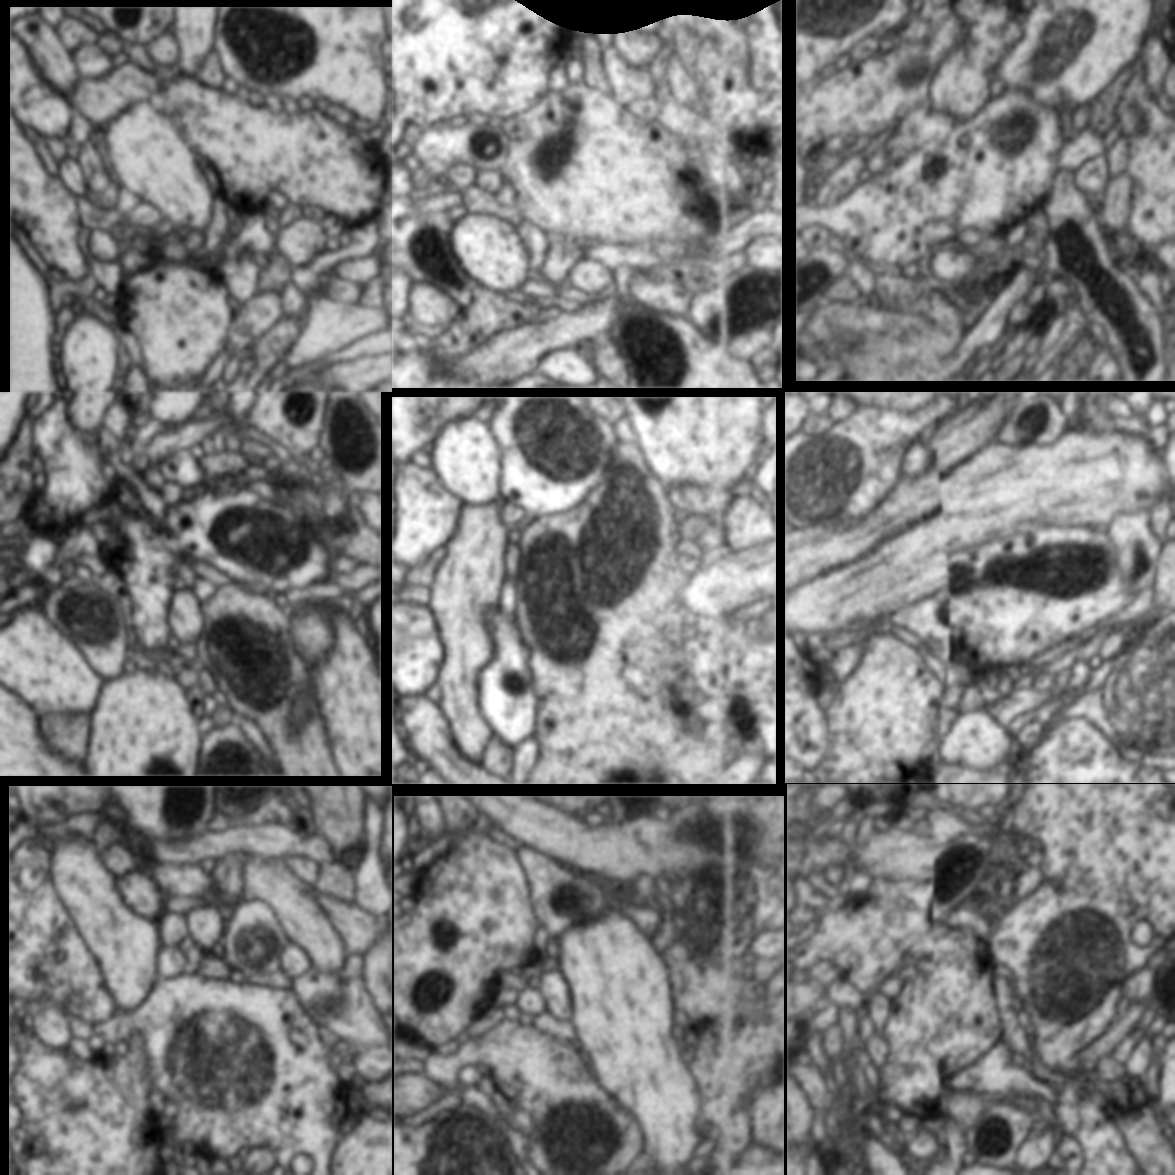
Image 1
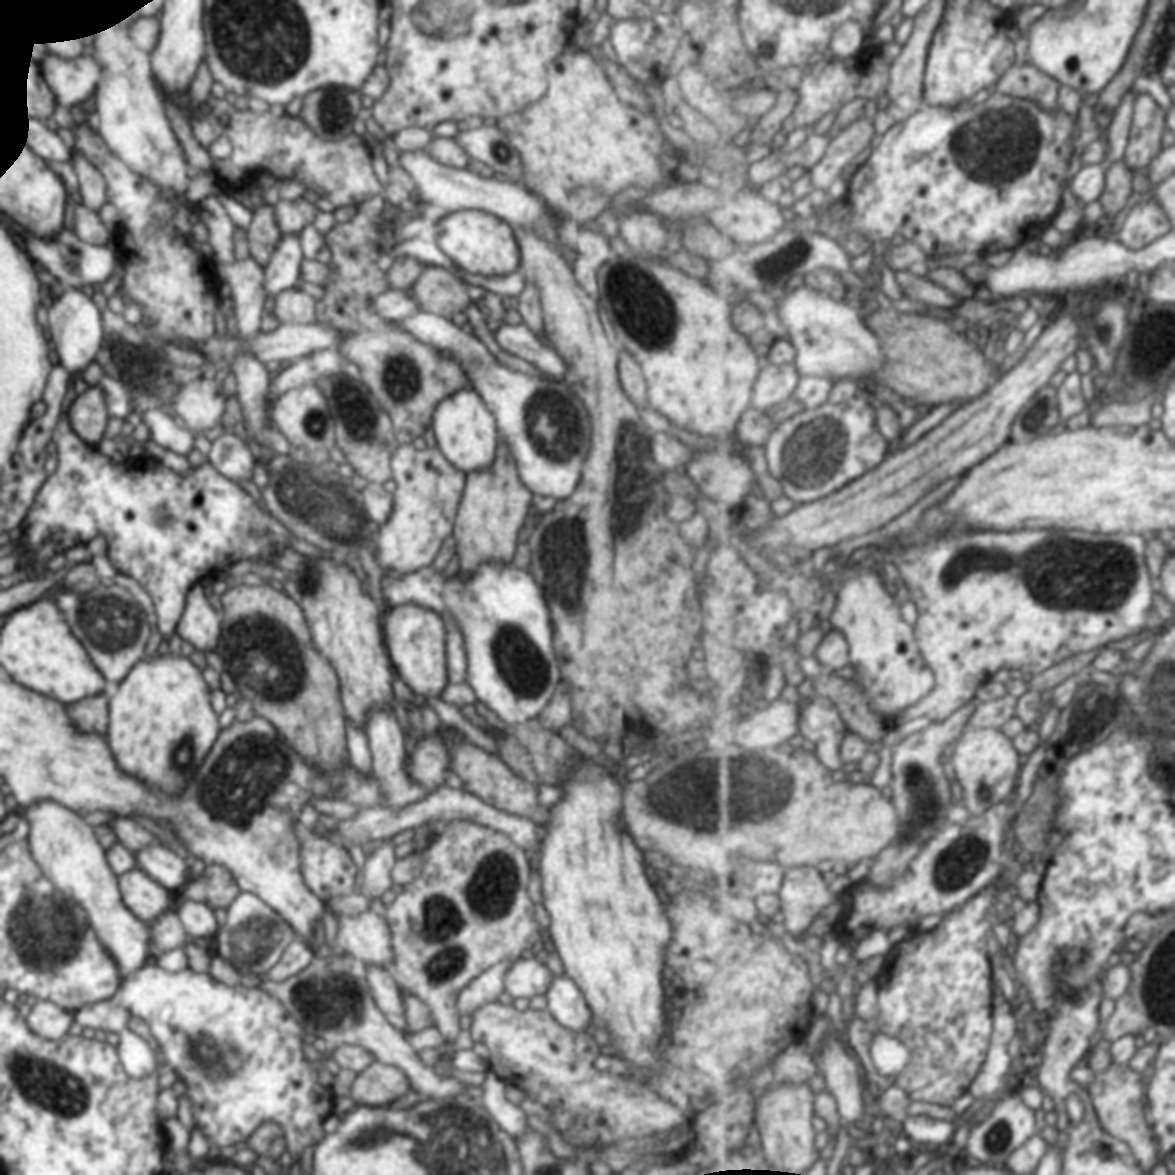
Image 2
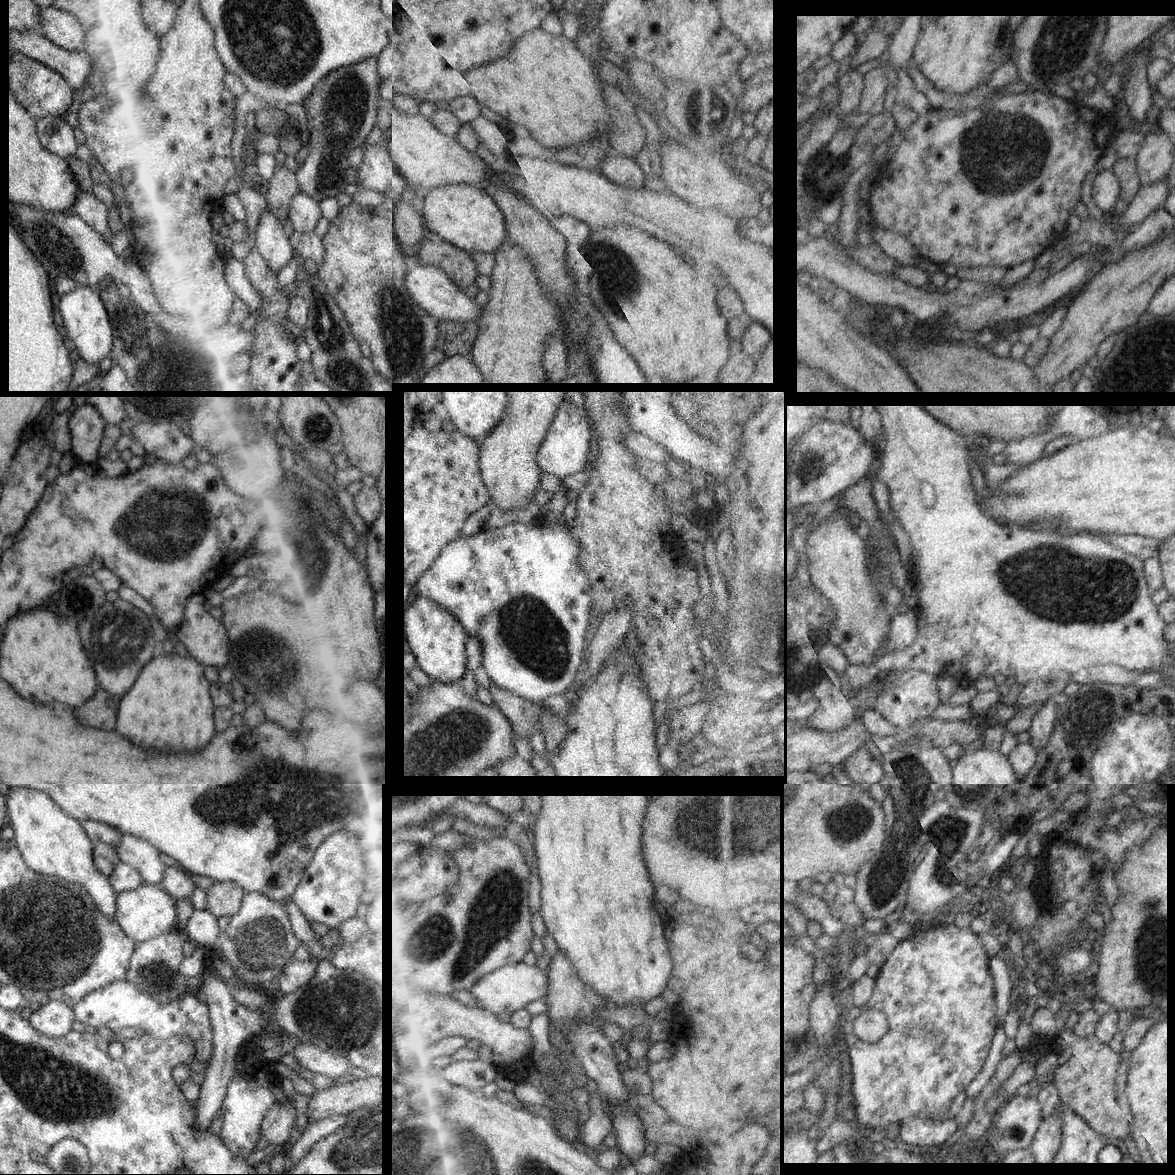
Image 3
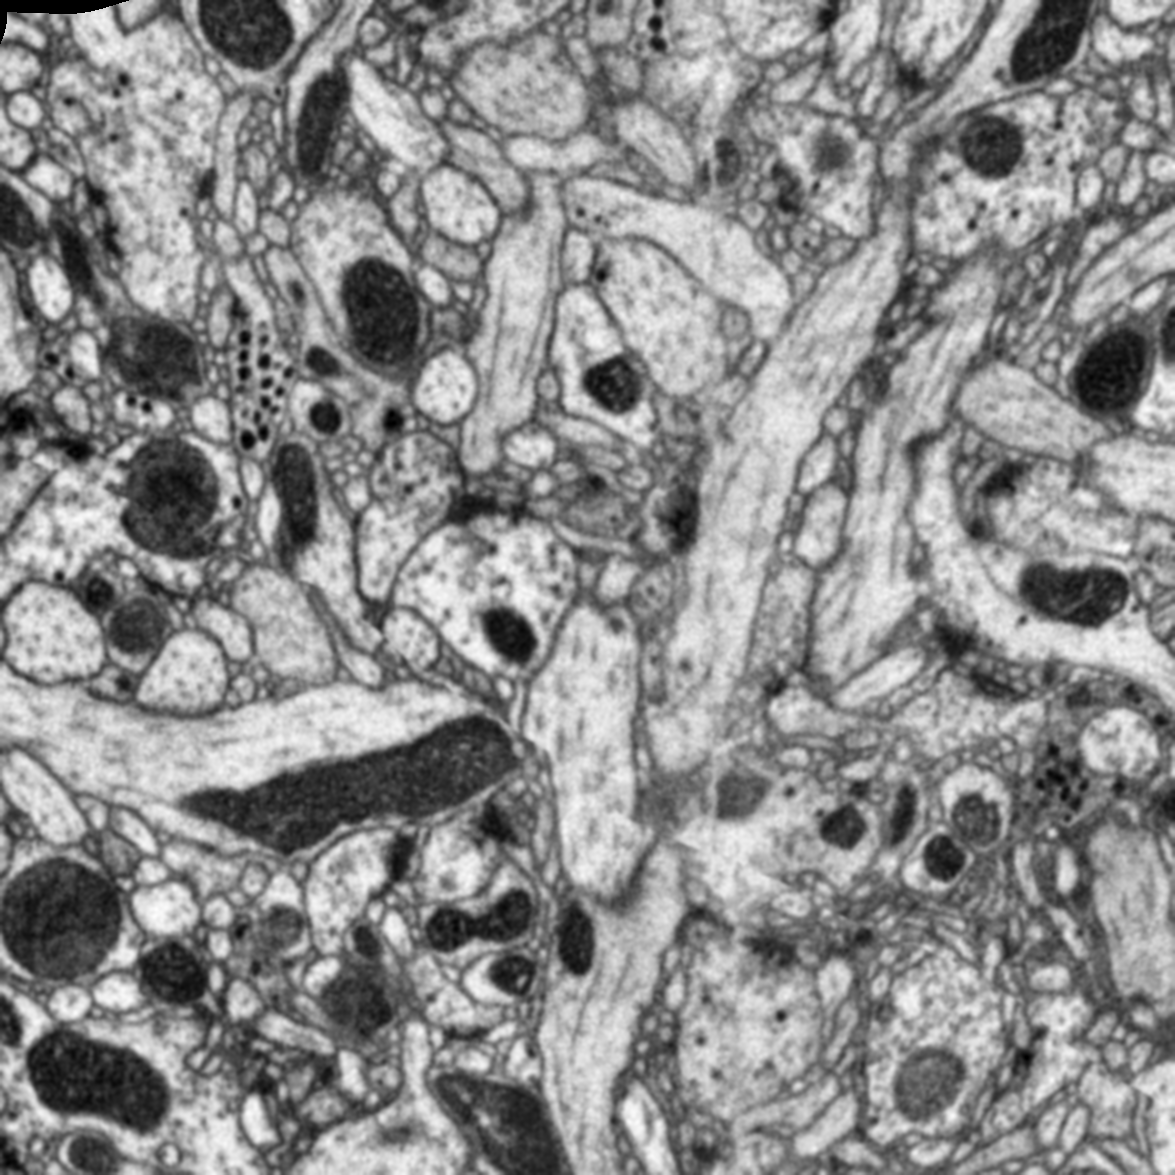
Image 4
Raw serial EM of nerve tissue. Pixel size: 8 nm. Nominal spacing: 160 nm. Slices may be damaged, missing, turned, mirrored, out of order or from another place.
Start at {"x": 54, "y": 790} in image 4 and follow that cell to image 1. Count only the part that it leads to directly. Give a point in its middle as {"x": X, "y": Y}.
{"x": 126, "y": 945}

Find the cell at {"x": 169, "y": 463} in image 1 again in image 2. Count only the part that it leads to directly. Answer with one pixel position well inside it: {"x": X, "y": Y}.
{"x": 164, "y": 432}

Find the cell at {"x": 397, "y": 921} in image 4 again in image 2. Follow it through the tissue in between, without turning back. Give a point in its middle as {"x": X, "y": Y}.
{"x": 377, "y": 872}

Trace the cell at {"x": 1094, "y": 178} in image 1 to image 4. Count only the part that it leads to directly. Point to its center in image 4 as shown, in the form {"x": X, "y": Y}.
{"x": 1092, "y": 184}

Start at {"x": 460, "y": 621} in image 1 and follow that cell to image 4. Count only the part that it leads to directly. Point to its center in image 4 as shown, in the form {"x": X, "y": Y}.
{"x": 522, "y": 275}

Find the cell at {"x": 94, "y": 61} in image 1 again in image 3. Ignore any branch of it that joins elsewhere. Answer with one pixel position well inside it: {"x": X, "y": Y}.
{"x": 61, "y": 30}

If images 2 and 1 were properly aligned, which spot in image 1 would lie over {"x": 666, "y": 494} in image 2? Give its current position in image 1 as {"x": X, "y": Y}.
{"x": 660, "y": 526}

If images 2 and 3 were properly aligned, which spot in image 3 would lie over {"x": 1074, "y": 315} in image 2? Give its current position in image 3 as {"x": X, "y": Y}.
{"x": 1079, "y": 324}

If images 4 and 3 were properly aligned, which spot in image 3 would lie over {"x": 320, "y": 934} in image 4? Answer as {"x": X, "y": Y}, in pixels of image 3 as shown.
{"x": 307, "y": 943}

